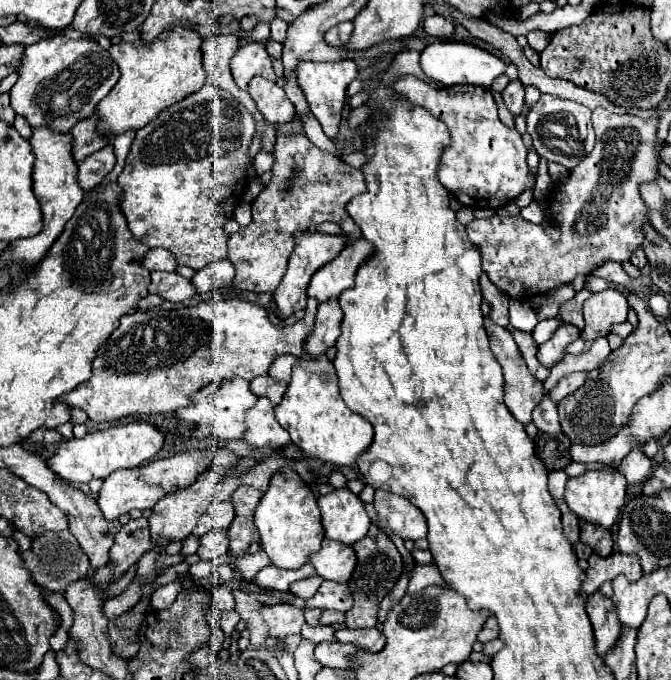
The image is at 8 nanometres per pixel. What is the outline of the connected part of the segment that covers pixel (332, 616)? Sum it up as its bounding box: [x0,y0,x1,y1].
[320,610,344,626]

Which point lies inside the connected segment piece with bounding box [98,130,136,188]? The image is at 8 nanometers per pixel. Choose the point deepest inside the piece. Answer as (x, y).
(122, 143)

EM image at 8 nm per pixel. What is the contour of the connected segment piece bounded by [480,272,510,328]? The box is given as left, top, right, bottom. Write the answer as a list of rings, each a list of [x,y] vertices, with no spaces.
[[[482,272],[480,274],[480,288],[482,288],[482,296],[484,300],[490,304],[490,320],[498,326],[508,328],[509,312],[508,312],[508,295],[500,292],[496,286],[492,286],[492,282],[488,280],[488,276]]]

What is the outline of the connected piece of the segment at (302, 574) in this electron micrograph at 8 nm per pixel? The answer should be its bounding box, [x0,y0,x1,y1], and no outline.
[254,562,316,592]

